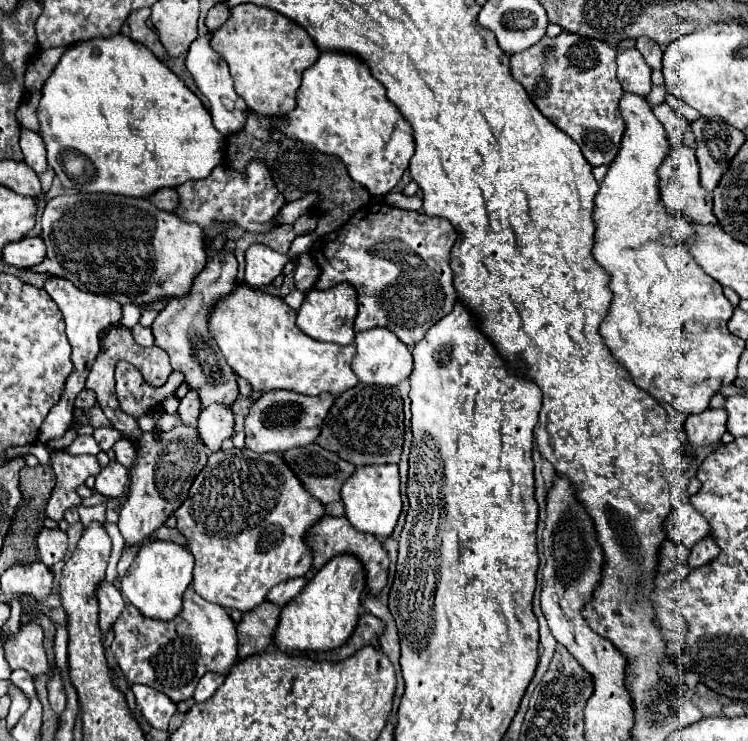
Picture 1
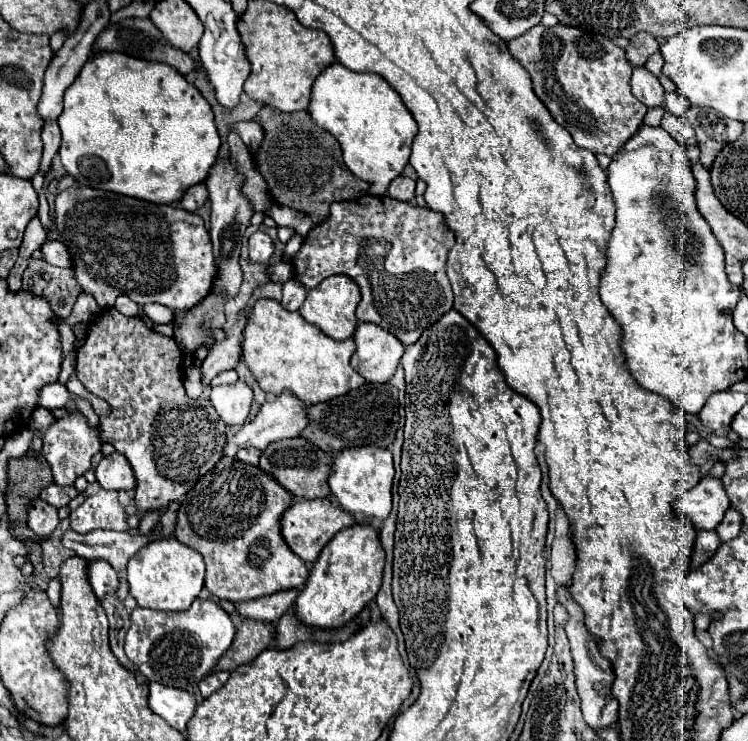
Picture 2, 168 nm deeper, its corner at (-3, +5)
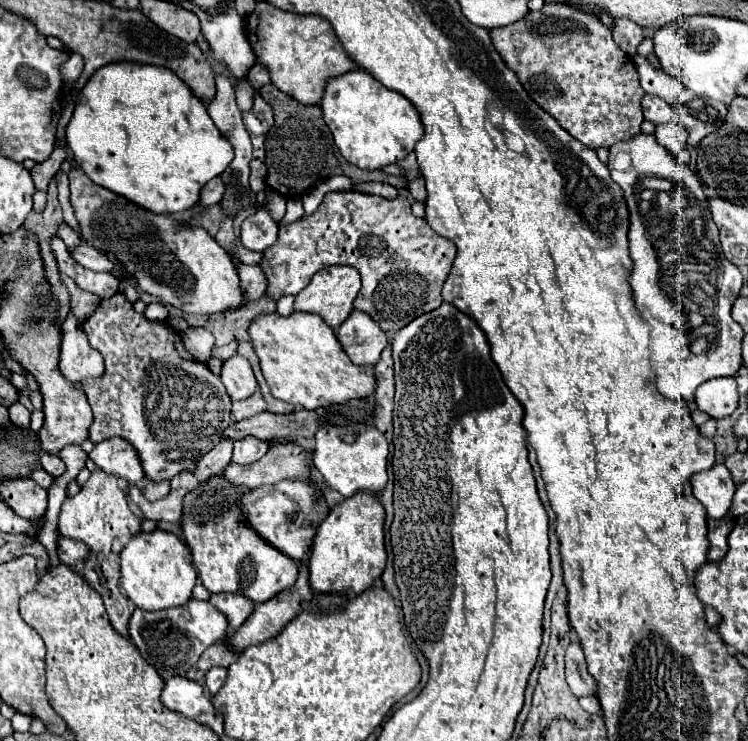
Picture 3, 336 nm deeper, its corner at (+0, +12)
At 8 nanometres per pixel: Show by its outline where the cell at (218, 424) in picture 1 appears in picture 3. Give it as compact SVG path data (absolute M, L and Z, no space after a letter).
M236 354L224 362L222 372L220 372L220 380L222 380L228 396L234 402L250 398L258 386L250 362L242 356L236 356Z

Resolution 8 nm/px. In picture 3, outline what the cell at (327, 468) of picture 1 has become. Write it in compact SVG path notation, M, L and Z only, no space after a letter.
M296 442L270 444L264 458L254 464L240 466L230 464L224 476L232 484L246 488L260 488L266 484L278 484L282 480L312 480L312 452Z

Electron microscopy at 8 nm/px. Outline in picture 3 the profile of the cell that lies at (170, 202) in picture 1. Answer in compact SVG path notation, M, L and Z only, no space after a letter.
M212 178L202 190L200 190L200 206L208 206L208 204L218 204L222 200L224 194L224 182L220 178Z

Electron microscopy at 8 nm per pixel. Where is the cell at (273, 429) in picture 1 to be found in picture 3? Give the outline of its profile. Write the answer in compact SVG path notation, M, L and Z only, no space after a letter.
M222 438L216 448L212 448L212 452L208 452L198 468L196 468L196 476L198 480L208 480L210 476L214 474L220 474L228 464L230 464L230 456L232 456L232 446L234 446L234 440L232 438Z

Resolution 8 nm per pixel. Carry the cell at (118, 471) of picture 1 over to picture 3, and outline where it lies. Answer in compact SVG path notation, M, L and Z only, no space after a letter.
M110 438L96 444L88 456L100 470L110 472L112 476L118 476L130 484L136 484L144 478L136 450L122 438Z

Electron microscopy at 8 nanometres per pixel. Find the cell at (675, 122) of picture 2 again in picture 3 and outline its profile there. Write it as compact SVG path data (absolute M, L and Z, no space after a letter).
M658 124L656 126L656 138L672 154L678 154L678 152L686 150L688 130L682 124Z

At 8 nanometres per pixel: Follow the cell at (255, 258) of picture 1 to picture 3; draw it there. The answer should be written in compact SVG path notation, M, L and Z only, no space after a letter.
M260 208L254 216L250 216L242 222L240 240L248 250L262 252L268 246L272 246L276 242L276 238L278 238L278 226L264 208Z

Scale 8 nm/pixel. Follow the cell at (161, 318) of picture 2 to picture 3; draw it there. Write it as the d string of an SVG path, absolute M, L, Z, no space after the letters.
M160 302L148 304L148 306L146 306L146 312L144 312L144 316L146 316L148 320L166 320L168 314L170 314L168 308L166 308L164 304L160 304Z

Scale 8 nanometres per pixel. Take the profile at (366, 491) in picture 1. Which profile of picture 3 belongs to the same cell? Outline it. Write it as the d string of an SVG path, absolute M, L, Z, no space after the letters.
M326 426L316 432L314 466L324 476L326 484L346 498L354 496L356 492L380 494L386 488L386 458L388 442L384 434L374 426Z

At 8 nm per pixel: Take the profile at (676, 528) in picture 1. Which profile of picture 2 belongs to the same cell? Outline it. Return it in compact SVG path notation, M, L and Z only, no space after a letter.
M705 475L677 501L677 509L693 519L697 531L715 529L721 523L729 505L731 501L725 493L721 479L711 475Z

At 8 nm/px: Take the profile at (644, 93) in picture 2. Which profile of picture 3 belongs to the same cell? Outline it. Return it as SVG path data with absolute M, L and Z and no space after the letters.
M644 94L642 98L642 112L644 118L654 122L654 124L664 124L664 122L678 122L678 116L674 114L672 106L660 100L654 94Z

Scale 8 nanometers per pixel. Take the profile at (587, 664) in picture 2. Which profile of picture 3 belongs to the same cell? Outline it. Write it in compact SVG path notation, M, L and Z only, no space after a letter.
M572 642L566 650L566 682L576 698L596 696L596 680L586 670L586 660L580 642Z

